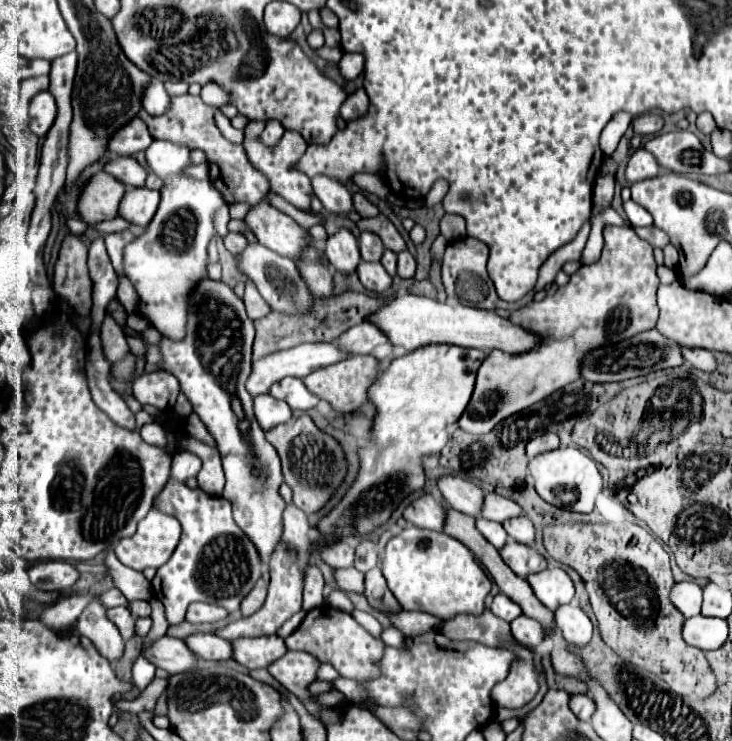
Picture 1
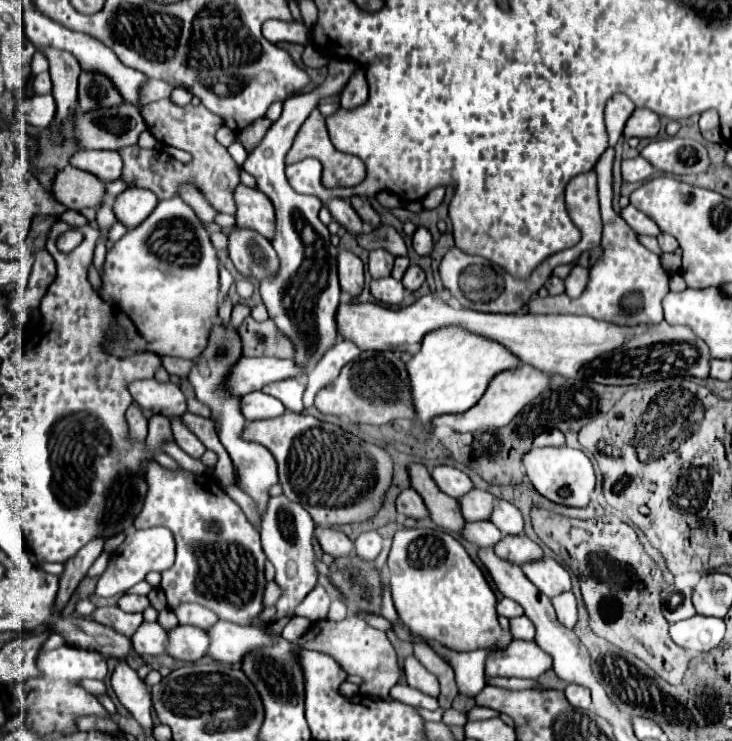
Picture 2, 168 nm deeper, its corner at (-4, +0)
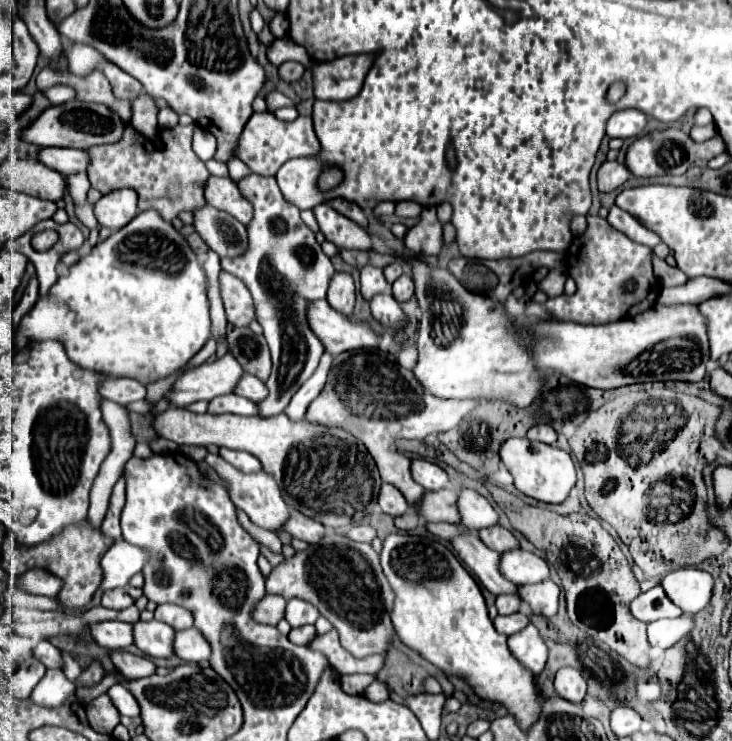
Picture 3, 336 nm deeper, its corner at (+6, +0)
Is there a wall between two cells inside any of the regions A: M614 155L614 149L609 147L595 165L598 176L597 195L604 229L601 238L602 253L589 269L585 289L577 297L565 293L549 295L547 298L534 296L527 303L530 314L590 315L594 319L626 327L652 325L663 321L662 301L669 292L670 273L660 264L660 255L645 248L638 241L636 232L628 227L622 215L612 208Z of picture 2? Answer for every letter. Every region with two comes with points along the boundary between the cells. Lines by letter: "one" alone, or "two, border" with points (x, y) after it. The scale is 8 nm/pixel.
A: one

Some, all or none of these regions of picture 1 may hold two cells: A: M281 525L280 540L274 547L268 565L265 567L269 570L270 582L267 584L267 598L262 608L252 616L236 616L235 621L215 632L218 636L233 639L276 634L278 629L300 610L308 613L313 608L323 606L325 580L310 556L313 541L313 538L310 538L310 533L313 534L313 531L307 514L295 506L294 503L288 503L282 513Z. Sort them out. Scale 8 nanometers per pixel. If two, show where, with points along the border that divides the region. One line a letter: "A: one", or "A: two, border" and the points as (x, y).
A: two, border (311, 561), (304, 570), (301, 609)

